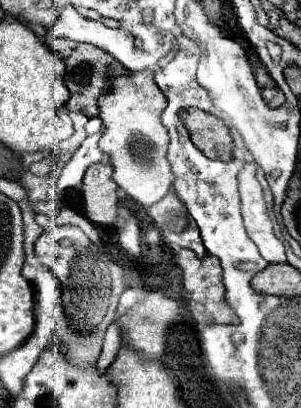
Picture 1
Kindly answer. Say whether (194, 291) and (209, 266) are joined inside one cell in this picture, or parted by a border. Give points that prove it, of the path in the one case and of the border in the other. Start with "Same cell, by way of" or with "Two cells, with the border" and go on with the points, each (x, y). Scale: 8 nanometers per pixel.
Same cell, by way of (196, 280)

